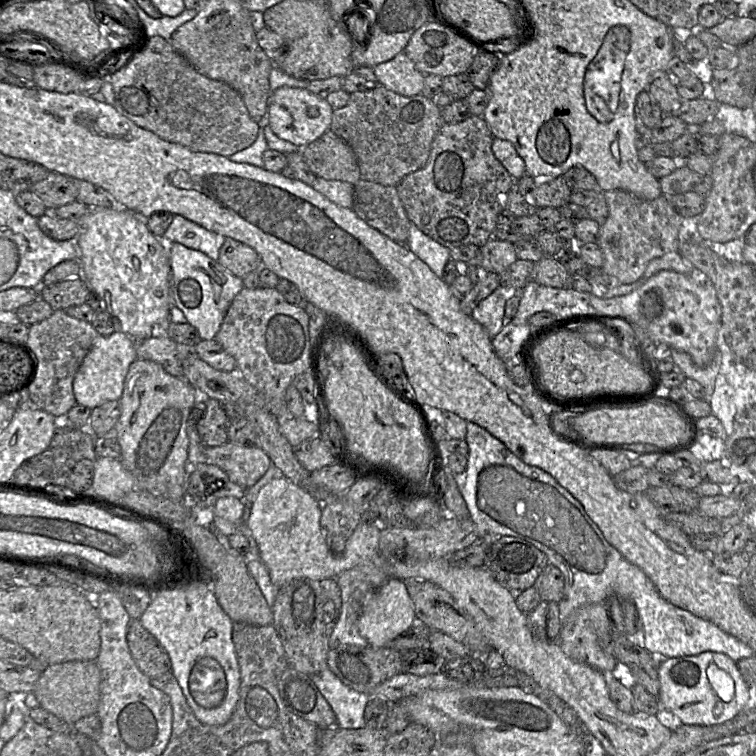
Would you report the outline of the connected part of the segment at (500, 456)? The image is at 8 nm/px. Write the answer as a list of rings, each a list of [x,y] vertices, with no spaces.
[[[467,422],[466,426],[467,426],[467,431],[464,440],[466,441],[469,449],[467,454],[467,467],[462,473],[455,474],[454,480],[458,486],[458,489],[462,497],[466,502],[470,518],[478,525],[481,535],[484,535],[483,538],[495,538],[501,536],[513,536],[517,538],[523,538],[528,542],[534,544],[541,551],[543,551],[547,555],[548,563],[556,566],[561,571],[564,577],[564,595],[558,602],[561,624],[574,610],[580,607],[594,603],[602,603],[605,602],[610,597],[618,597],[622,601],[630,601],[635,605],[638,617],[642,623],[642,629],[644,634],[643,648],[647,650],[649,653],[660,653],[664,655],[666,658],[675,658],[675,657],[697,655],[706,651],[711,651],[711,652],[723,653],[727,655],[729,658],[731,658],[734,662],[737,662],[743,658],[749,658],[754,656],[753,650],[747,644],[738,640],[734,636],[724,632],[712,622],[697,617],[692,613],[690,613],[689,611],[683,610],[665,600],[659,594],[655,585],[646,576],[646,574],[639,567],[626,560],[616,548],[610,545],[608,541],[606,541],[601,530],[588,516],[582,504],[567,489],[561,486],[549,473],[545,472],[544,470],[538,467],[524,463],[521,459],[519,459],[516,455],[514,455],[502,441],[494,437],[487,430],[480,427],[479,425],[473,422]]]

